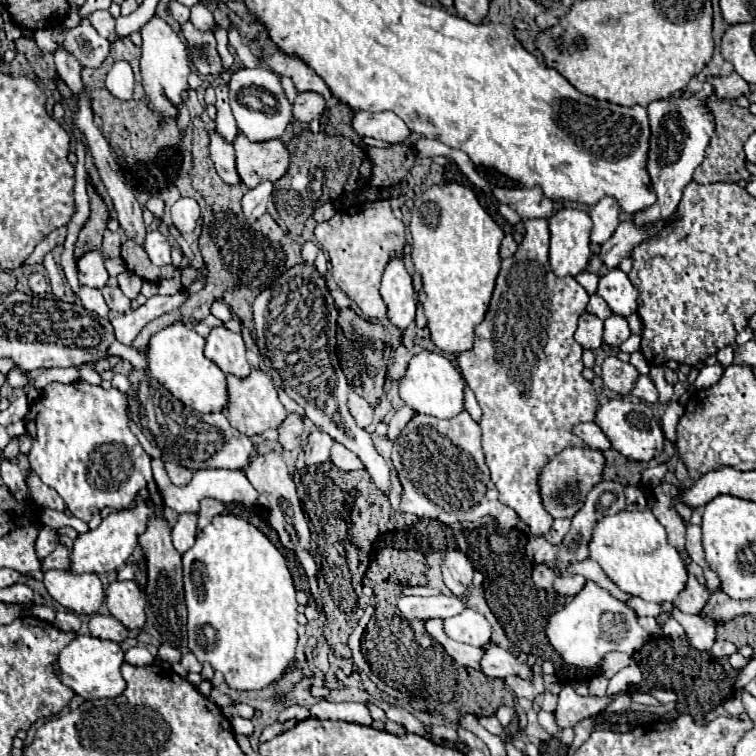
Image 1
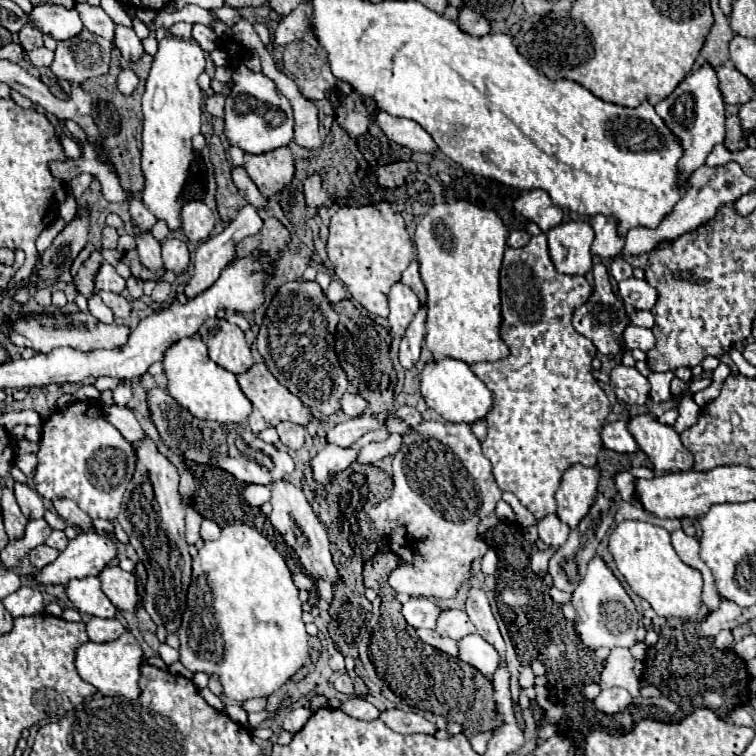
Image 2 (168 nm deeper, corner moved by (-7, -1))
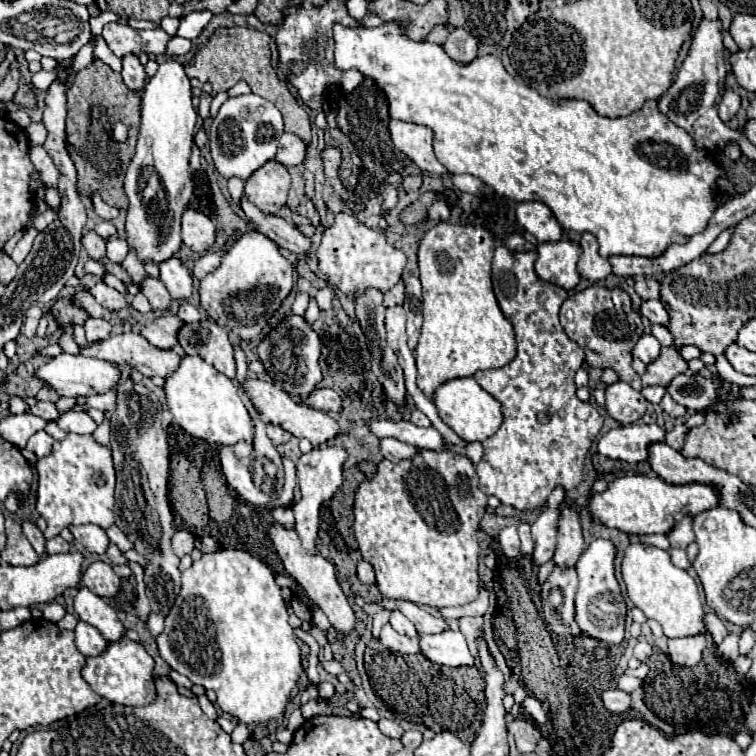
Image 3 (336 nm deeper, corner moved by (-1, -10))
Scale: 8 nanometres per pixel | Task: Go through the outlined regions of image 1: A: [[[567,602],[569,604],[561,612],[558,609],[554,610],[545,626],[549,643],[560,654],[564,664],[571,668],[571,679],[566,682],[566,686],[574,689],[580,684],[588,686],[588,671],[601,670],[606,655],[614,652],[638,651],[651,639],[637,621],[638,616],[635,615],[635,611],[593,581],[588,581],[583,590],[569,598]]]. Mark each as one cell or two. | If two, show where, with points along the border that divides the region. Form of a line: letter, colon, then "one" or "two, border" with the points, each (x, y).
A: one

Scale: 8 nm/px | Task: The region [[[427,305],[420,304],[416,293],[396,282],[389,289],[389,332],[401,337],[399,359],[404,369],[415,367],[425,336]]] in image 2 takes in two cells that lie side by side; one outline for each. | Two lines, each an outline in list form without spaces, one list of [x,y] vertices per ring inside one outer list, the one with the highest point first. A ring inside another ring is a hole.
[[[396,282],[389,289],[389,332],[403,337],[420,307],[419,298],[407,285]]]
[[[420,304],[416,316],[410,322],[405,335],[399,344],[399,359],[404,369],[415,367],[420,359],[420,350],[425,336],[425,322],[427,319],[427,305]]]

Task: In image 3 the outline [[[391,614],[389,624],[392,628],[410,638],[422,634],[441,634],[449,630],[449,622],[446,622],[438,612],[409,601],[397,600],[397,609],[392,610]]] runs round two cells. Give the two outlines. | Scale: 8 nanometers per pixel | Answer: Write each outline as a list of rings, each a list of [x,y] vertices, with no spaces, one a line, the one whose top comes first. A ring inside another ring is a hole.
[[[397,600],[397,610],[401,610],[402,614],[409,618],[419,635],[441,634],[449,630],[449,622],[446,622],[442,615],[434,610],[404,600]]]
[[[392,610],[389,624],[399,634],[409,636],[410,638],[419,637],[419,632],[416,631],[414,624],[402,614],[401,610]]]

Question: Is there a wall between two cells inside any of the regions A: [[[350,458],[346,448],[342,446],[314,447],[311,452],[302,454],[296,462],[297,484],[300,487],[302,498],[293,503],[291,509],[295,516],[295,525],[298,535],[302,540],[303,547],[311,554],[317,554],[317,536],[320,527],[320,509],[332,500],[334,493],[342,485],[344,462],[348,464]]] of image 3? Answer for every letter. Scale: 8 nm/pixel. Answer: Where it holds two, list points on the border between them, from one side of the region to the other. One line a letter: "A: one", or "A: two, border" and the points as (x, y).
A: one

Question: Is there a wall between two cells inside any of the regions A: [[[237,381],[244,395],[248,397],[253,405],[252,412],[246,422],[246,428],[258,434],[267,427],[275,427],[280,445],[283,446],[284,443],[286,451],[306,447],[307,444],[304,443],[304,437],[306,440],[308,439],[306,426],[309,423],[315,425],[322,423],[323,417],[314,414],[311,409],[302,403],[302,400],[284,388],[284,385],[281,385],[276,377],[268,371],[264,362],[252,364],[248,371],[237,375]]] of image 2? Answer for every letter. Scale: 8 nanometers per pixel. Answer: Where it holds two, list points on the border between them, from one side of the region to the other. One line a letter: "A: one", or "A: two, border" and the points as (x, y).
A: two, border (275, 428), (283, 420), (296, 422), (305, 428)

